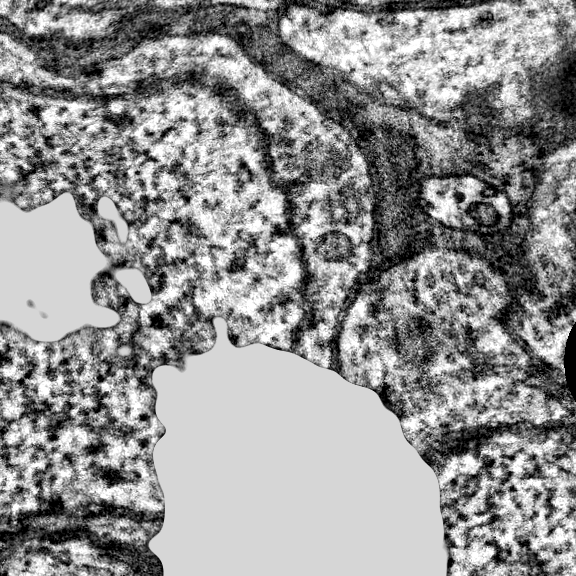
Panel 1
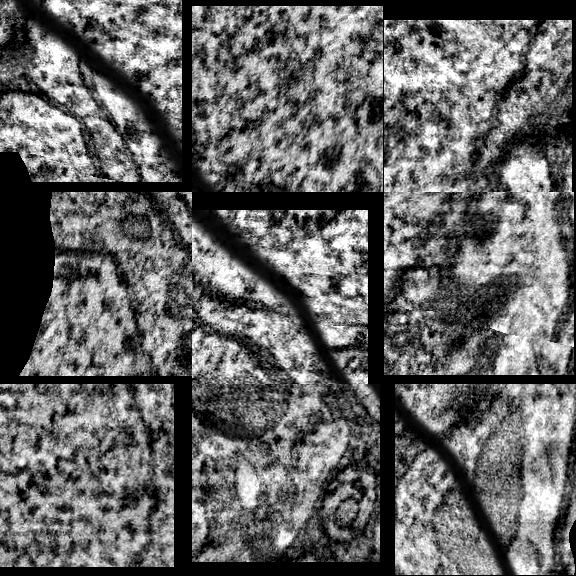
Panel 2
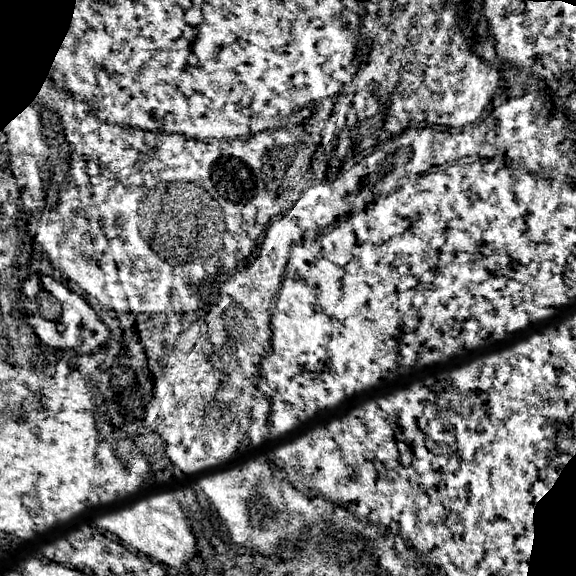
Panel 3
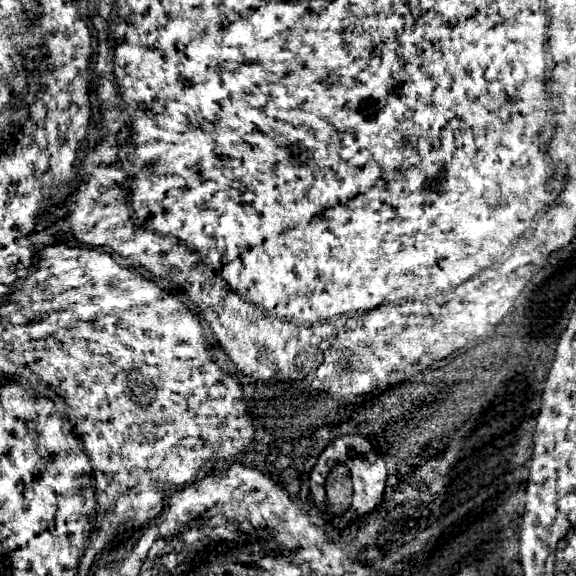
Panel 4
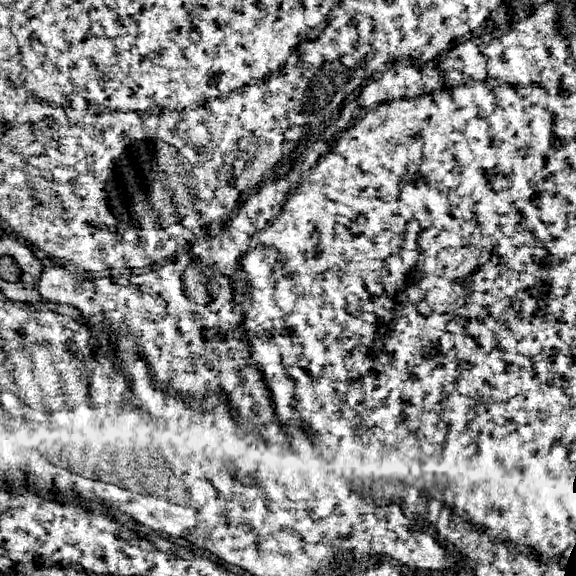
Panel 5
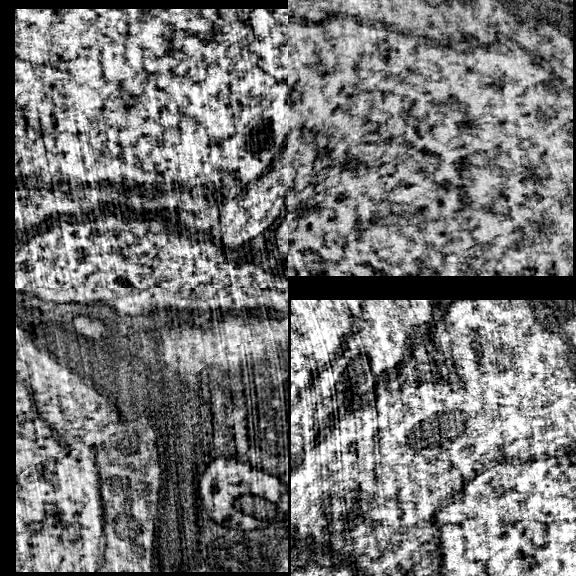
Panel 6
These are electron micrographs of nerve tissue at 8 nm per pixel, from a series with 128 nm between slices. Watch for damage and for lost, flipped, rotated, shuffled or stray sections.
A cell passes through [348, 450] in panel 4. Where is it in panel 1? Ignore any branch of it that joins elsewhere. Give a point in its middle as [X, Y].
[449, 199]

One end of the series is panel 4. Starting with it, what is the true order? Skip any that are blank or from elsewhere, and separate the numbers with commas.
4, 6, 1, 3, 2, 5

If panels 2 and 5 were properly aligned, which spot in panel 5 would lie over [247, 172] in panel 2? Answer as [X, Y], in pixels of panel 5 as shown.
[409, 283]

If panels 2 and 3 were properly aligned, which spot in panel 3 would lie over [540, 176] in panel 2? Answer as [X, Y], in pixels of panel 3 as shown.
[366, 570]

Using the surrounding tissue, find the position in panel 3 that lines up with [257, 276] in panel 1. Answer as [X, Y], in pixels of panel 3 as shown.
[314, 339]

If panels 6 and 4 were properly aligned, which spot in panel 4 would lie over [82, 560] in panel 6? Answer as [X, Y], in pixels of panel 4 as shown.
[275, 309]

